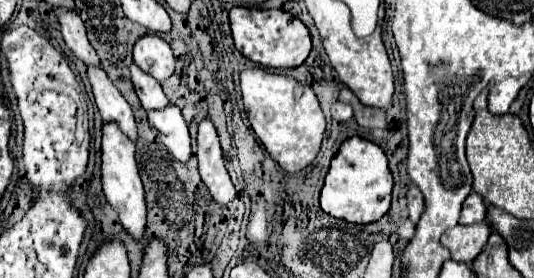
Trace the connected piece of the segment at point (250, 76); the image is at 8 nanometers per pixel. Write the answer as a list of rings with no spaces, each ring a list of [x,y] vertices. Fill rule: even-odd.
[[[249,68],[241,72],[241,92],[249,124],[271,158],[289,174],[307,168],[315,160],[325,132],[325,116],[313,90],[289,76]]]

